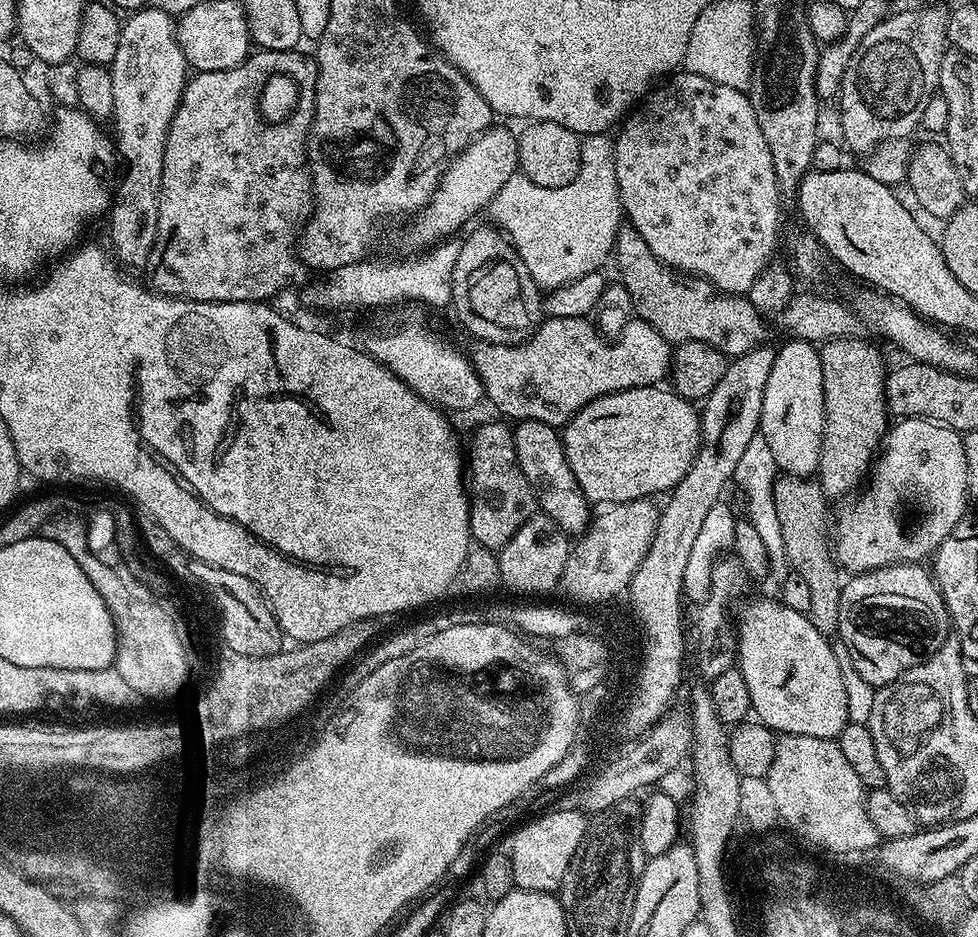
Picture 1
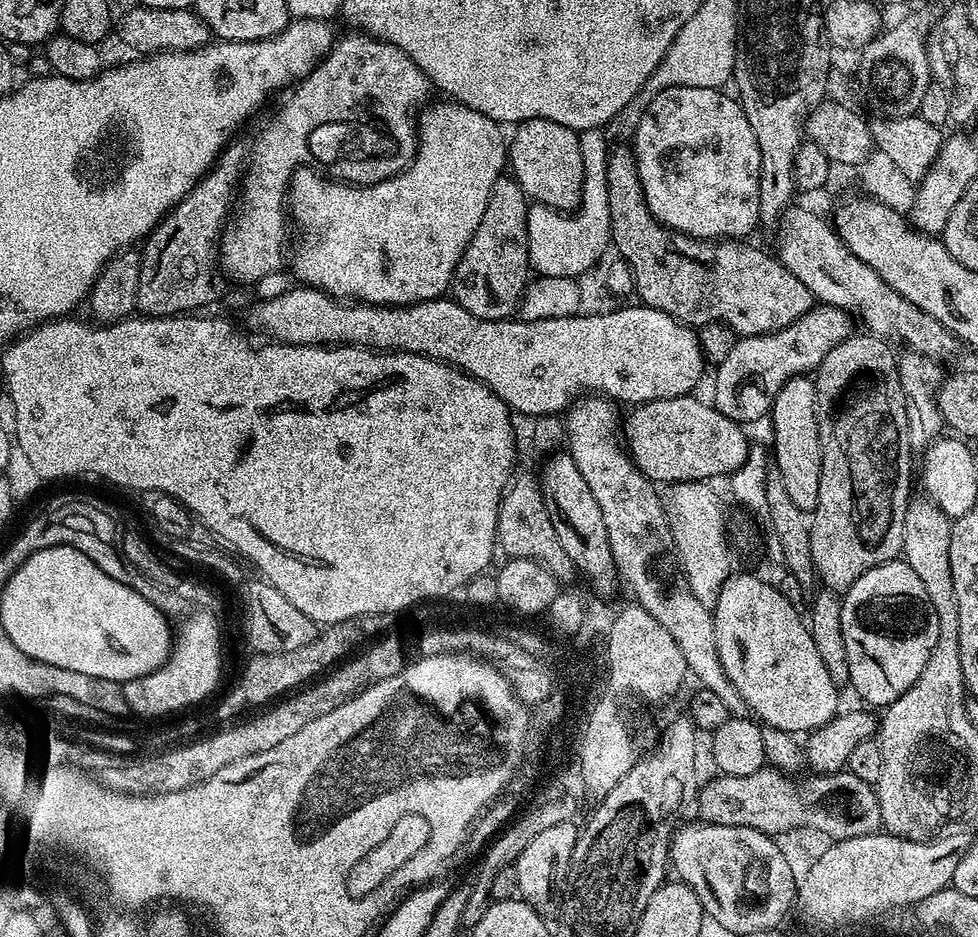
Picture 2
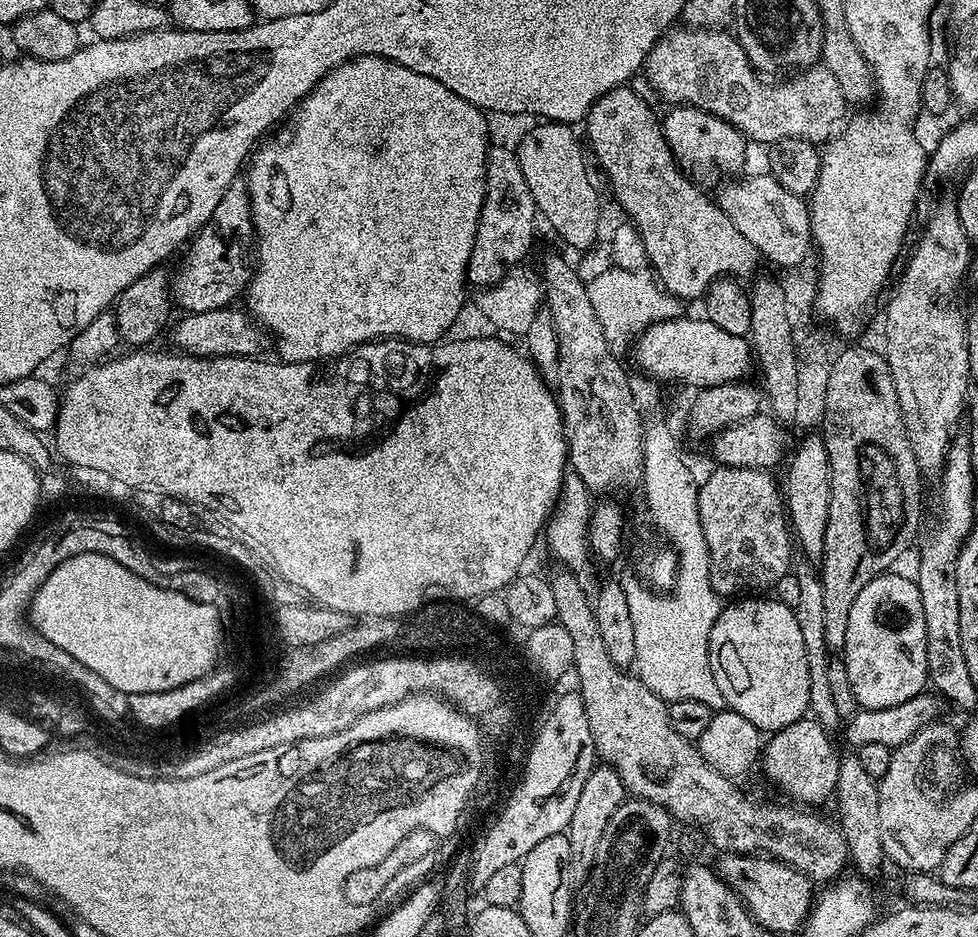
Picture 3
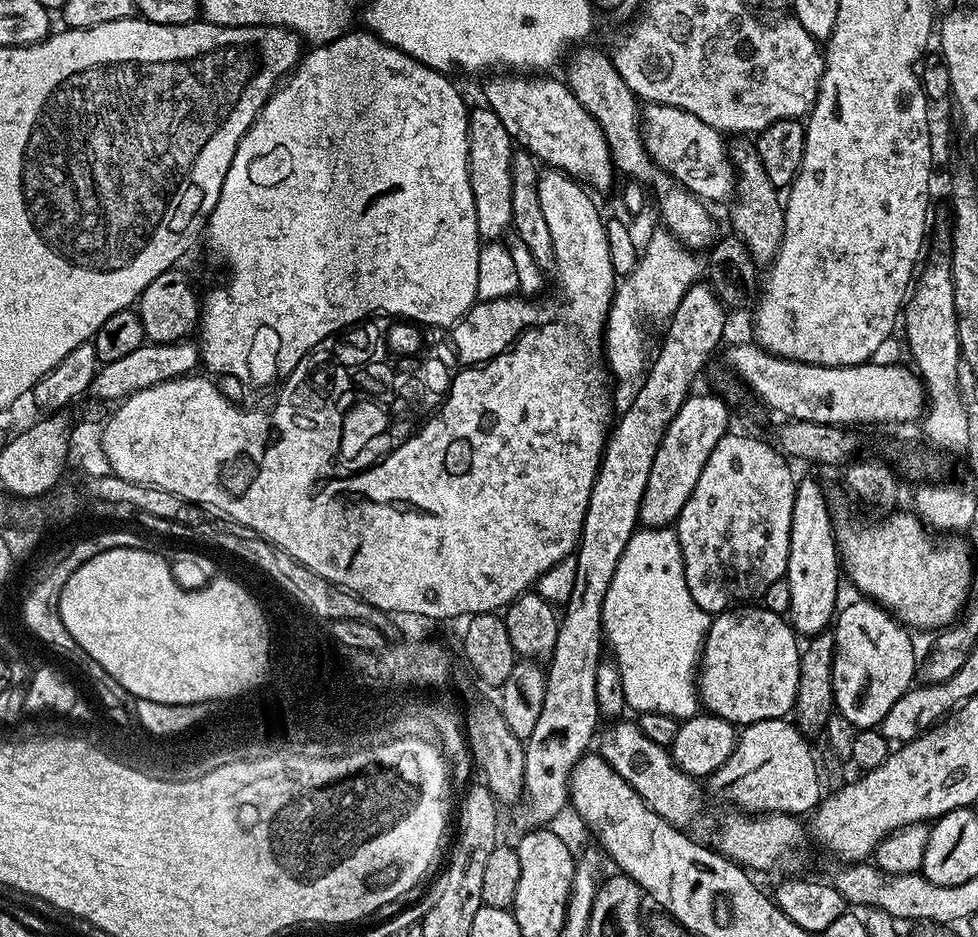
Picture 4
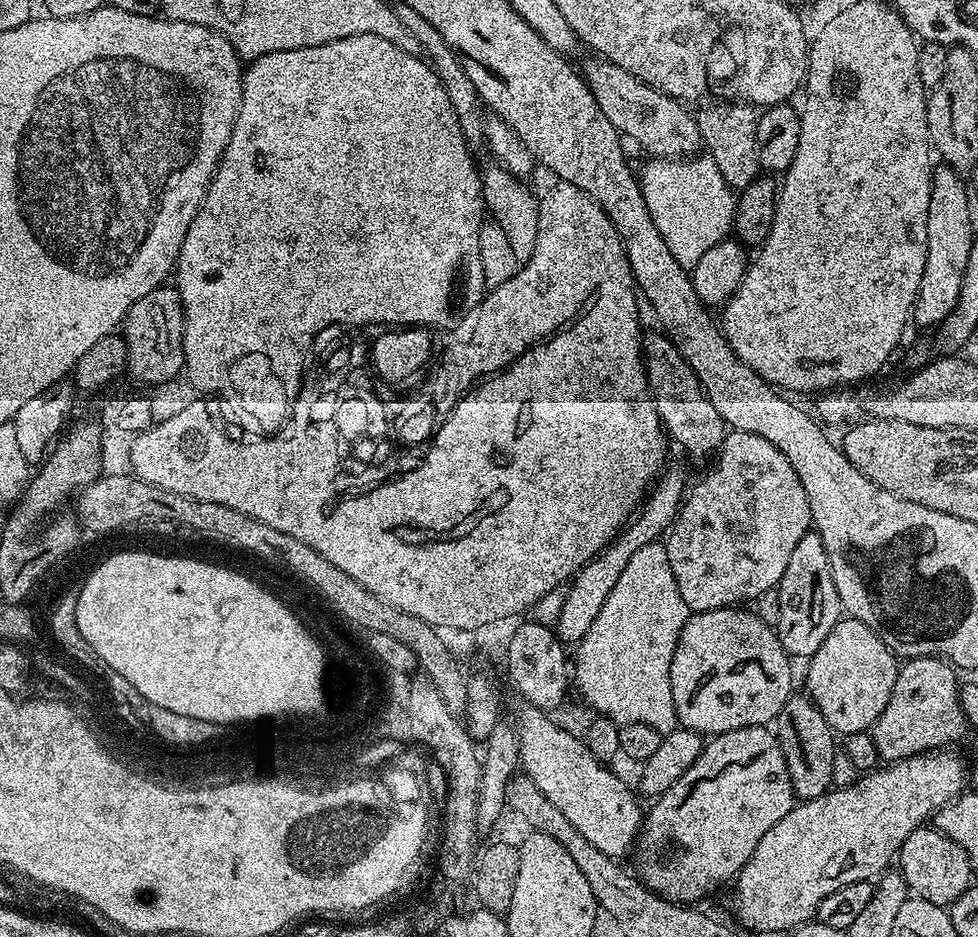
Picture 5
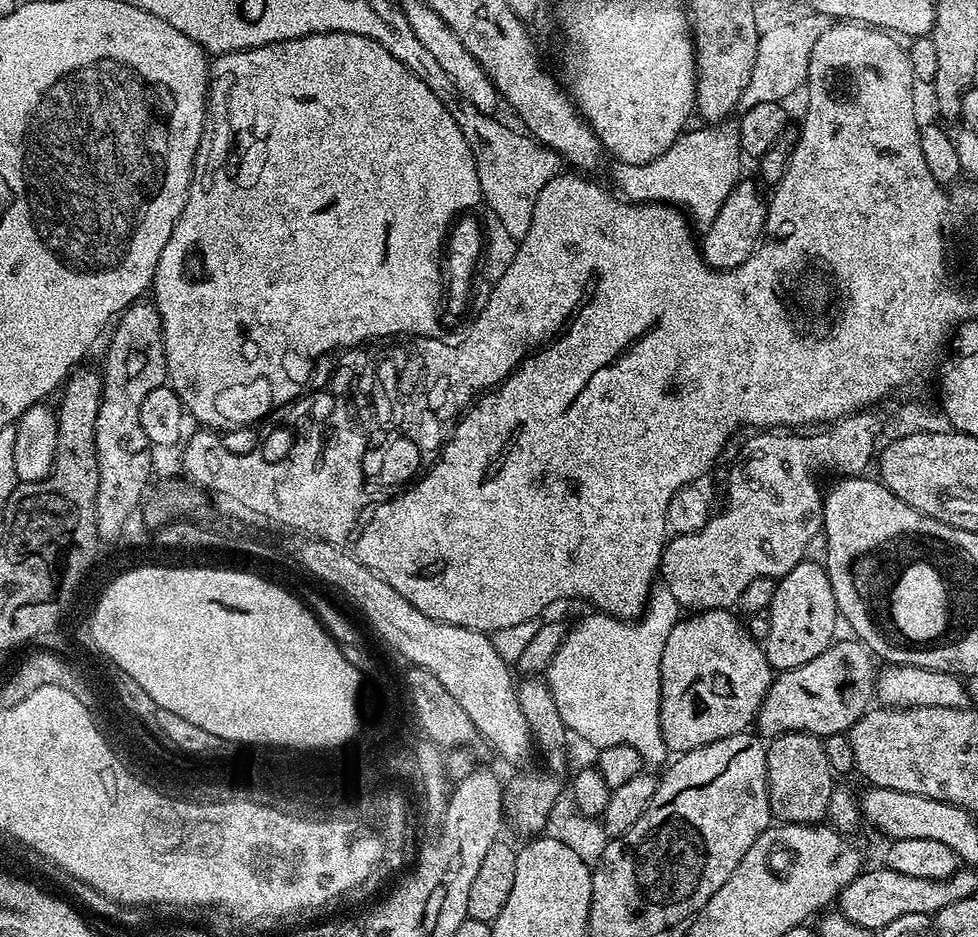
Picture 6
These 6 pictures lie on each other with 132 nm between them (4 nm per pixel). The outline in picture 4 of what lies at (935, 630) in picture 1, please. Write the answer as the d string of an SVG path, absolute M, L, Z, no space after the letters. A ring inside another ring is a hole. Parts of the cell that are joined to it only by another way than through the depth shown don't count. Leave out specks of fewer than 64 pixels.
M856 598L853 604L839 609L834 620L836 657L834 658L834 708L845 716L856 729L876 728L890 714L890 706L913 687L916 676L916 648L912 645L913 633L901 624L887 608L867 598Z

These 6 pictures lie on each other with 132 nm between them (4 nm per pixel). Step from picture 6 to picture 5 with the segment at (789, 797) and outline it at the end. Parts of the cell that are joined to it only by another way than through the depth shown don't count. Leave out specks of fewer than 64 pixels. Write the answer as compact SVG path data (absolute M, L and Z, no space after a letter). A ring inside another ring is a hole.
M793 694L788 697L786 706L782 706L775 718L774 735L786 758L790 782L797 801L813 800L832 788L832 771L838 751L838 740L832 727L822 718L822 714L813 706L807 695Z

